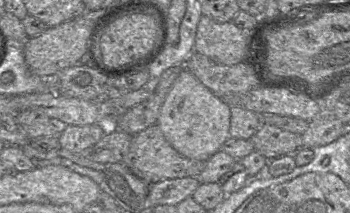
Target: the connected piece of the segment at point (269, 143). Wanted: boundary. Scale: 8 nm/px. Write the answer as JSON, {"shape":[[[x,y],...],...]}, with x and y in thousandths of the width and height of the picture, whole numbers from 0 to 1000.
{"shape":[[[754,577],[717,662],[729,709],[763,751],[840,728],[860,695],[860,634]]]}

